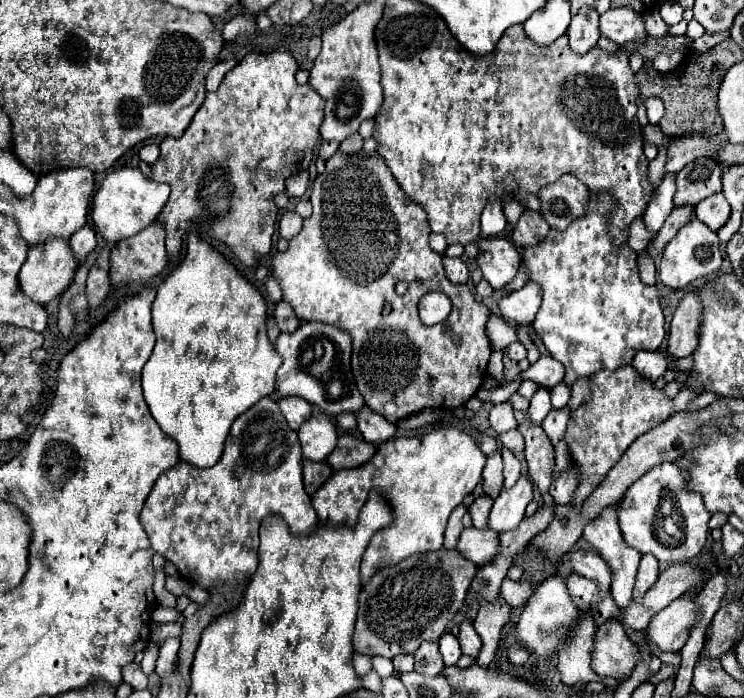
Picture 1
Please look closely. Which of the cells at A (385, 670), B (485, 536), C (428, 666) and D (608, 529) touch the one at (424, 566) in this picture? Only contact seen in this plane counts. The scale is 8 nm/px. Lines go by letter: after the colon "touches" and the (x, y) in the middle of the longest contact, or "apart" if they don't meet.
A: touches (382, 656)
B: touches (467, 557)
C: touches (427, 641)
D: apart

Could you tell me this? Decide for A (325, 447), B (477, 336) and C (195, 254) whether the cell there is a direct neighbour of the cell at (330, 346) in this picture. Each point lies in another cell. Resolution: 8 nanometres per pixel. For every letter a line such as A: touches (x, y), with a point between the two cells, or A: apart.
A: touches (324, 412)
B: touches (351, 352)
C: touches (279, 367)

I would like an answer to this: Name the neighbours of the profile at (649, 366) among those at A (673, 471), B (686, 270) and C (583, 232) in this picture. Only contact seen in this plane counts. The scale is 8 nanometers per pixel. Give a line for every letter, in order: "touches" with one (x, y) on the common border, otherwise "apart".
A: apart
B: apart
C: touches (640, 351)

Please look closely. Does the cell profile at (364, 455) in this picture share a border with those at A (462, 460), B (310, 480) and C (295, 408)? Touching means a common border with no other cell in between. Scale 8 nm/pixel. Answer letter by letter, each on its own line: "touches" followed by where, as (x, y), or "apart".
A: touches (358, 465)
B: touches (329, 465)
C: apart

